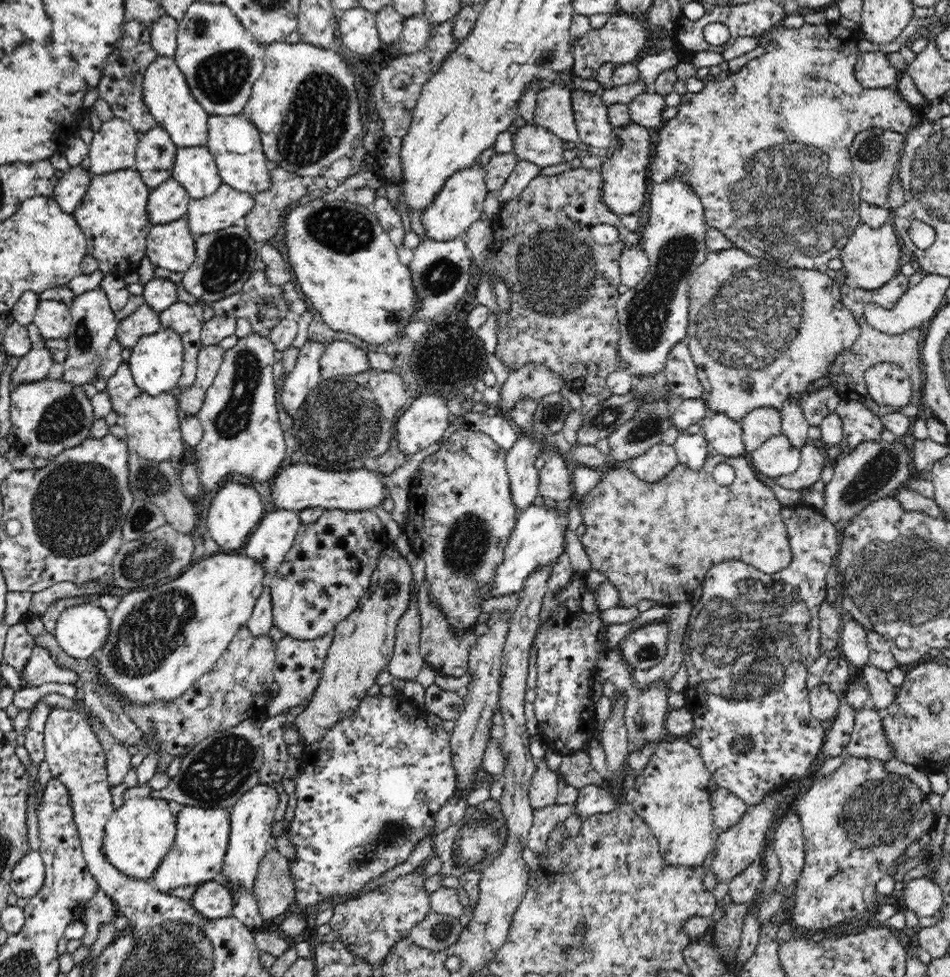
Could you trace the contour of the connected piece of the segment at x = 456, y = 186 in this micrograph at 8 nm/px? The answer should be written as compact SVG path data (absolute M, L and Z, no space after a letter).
M476 164L455 172L446 179L442 190L435 196L429 207L425 208L426 212L421 214L422 220L420 222L428 239L438 241L454 240L480 220L483 213L482 202L490 192L486 186L485 174L485 169Z

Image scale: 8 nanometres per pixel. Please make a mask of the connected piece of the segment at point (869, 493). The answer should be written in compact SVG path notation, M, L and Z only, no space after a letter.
M900 438L893 442L866 440L856 448L843 451L833 465L832 480L823 489L825 502L820 511L830 522L848 522L874 501L893 496L893 491L913 474L911 464L911 451Z

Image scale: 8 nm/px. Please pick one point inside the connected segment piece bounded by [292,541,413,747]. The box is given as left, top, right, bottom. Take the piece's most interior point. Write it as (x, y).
(362, 645)

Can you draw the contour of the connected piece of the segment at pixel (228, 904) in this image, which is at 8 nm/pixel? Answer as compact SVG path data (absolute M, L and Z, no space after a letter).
M220 879L199 884L190 903L202 916L210 920L232 915L235 905L231 892Z

